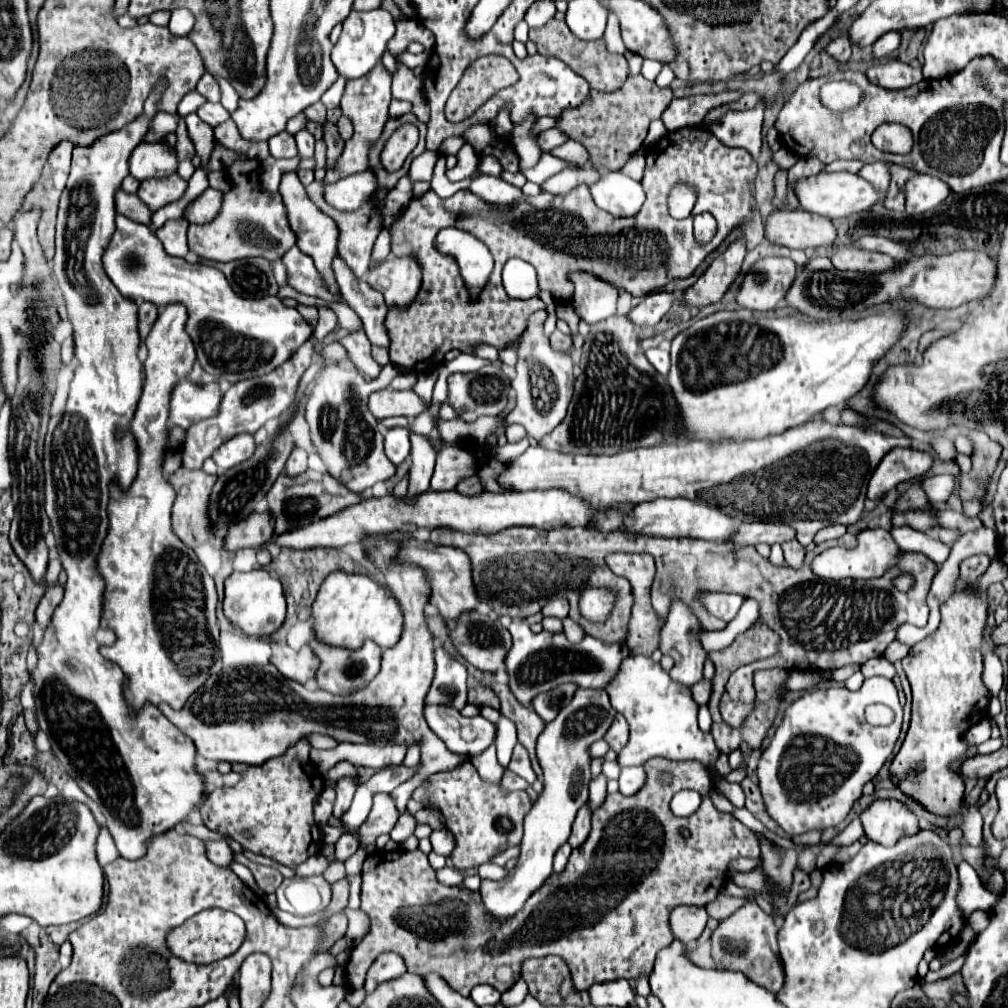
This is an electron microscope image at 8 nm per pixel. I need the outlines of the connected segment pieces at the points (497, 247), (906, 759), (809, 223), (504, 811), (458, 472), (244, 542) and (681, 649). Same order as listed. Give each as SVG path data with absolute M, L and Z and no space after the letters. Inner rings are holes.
M688 126L668 134L646 150L646 170L642 178L646 202L634 218L612 218L604 210L598 210L586 186L566 196L552 196L546 192L534 198L524 196L516 206L482 202L470 190L460 190L444 200L438 198L434 190L412 198L390 228L392 254L414 254L422 266L424 280L408 308L390 310L386 316L386 328L392 340L390 362L396 366L400 364L404 370L427 372L441 366L444 354L454 348L470 354L474 344L486 342L502 350L508 342L516 340L526 330L528 316L536 310L546 309L546 305L538 296L514 300L506 294L500 274L502 266L512 256L530 262L538 274L538 288L550 290L552 298L562 304L572 300L574 286L570 286L566 278L570 270L598 274L632 296L650 294L676 278L688 278L696 266L720 246L734 226L752 216L754 196L748 182L756 178L756 172L758 166L744 148L724 146L708 130ZM678 182L694 186L696 190L696 204L684 220L674 220L668 214L668 196ZM700 212L710 212L718 222L718 232L708 244L698 244L692 232L692 218ZM446 226L456 226L474 234L496 258L496 268L476 302L470 300L454 258L440 254L434 246L438 230Z
M966 584L940 606L940 614L942 620L936 632L914 644L910 654L902 660L904 672L912 684L912 720L906 740L892 760L890 774L896 776L896 786L916 798L926 810L940 816L954 816L964 806L964 780L954 774L950 762L966 754L968 744L962 736L972 724L986 716L990 700L990 692L982 684L980 650L988 600L978 594L972 584Z
M774 210L764 224L766 240L788 248L818 248L832 244L836 228L830 218L810 214L806 210Z
M468 762L450 772L440 772L430 778L432 790L414 790L412 798L418 802L432 802L446 818L446 828L456 838L456 848L450 854L454 868L468 870L490 862L496 854L508 846L518 846L522 840L522 820L532 808L532 800L526 792L502 794L500 786L492 786L480 780L478 770Z
M440 438L440 452L436 460L436 470L432 476L432 490L450 490L456 488L460 480L466 480L476 474L476 458L468 450L462 450L456 444L450 444Z
M252 512L250 516L230 526L224 538L224 548L232 552L240 548L250 548L250 546L260 548L266 542L270 542L270 536L274 536L270 512Z
M674 600L668 620L660 630L660 652L672 656L676 662L670 670L670 678L688 688L702 680L702 666L706 660L706 652L696 636L690 634L692 630L700 630L698 618L684 602Z

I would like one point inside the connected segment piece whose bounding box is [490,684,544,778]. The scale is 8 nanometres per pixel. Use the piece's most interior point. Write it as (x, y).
(528, 723)

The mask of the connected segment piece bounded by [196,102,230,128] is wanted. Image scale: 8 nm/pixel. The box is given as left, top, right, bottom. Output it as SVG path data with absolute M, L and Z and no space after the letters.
M206 102L206 106L202 106L196 114L198 114L206 124L210 124L212 128L216 128L218 124L222 124L224 120L230 118L230 114L224 110L224 106L212 104L212 102Z

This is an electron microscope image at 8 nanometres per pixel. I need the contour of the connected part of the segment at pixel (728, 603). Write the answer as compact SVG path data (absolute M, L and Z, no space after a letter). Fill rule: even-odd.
M702 592L698 598L700 598L700 604L712 616L722 618L724 622L730 622L738 614L744 602L744 598L738 594L722 594L722 592Z

